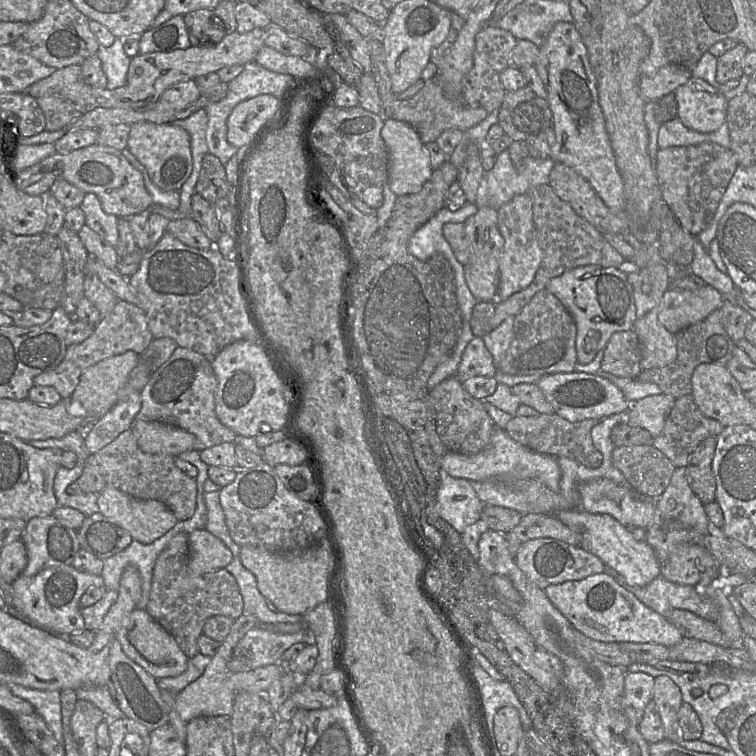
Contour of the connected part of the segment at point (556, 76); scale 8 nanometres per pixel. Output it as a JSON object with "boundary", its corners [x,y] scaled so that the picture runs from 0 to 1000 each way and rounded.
{"boundary":[[[738,29],[713,67],[708,90],[725,126],[734,177],[726,209],[769,231],[810,280],[824,280],[828,271],[825,241],[791,134],[790,106],[767,44],[758,30]]]}

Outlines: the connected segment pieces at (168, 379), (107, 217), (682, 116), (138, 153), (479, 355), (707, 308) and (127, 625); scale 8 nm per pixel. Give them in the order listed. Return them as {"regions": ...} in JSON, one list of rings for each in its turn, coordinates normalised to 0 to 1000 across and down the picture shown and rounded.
{"regions":[[[[235,458],[187,516],[187,540],[179,553],[216,558],[246,569],[258,577],[255,595],[261,597],[307,585],[313,573],[295,562],[286,549],[286,516],[287,499],[279,483],[279,474]]],[[[112,255],[107,275],[112,284],[112,296],[153,328],[157,323],[157,287],[140,282],[124,255]]],[[[914,102],[893,119],[897,156],[911,171],[939,176],[962,161],[963,134],[952,118]]],[[[188,160],[172,167],[169,197],[193,222],[201,241],[216,253],[238,253],[254,229],[250,177],[238,167]]],[[[626,446],[618,455],[603,497],[610,505],[628,497],[655,499],[657,484],[636,446]]],[[[939,377],[923,384],[884,382],[876,394],[872,426],[889,442],[918,430],[952,409],[958,393]]],[[[179,804],[171,812],[155,833],[152,845],[157,849],[165,866],[205,898],[235,894],[247,884],[249,870],[229,841],[190,806]]]]}

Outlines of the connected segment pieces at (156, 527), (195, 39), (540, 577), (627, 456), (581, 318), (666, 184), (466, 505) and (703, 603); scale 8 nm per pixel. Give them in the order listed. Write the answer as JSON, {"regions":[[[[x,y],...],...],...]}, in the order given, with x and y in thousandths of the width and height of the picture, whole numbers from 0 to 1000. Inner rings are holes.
{"regions":[[[[140,642],[130,652],[128,668],[136,683],[171,704],[176,714],[189,720],[201,718],[224,702],[235,689],[217,665],[202,660],[176,659],[146,642]]],[[[263,12],[243,20],[243,28],[254,60],[287,58],[299,46],[298,40],[283,28],[283,16]]],[[[710,712],[694,717],[683,733],[681,743],[696,763],[717,780],[730,772],[770,767],[800,755],[799,745],[788,734],[770,724],[731,712]]],[[[864,589],[813,591],[810,611],[831,640],[853,657],[872,657],[894,620],[889,610]]],[[[776,351],[747,358],[726,370],[722,384],[741,397],[762,430],[763,479],[779,481],[813,439],[836,437],[844,421],[837,380],[817,354]]],[[[943,188],[870,198],[866,226],[877,263],[907,307],[922,315],[938,299],[935,295],[943,290],[976,220],[975,208],[966,196]]],[[[582,618],[579,679],[606,705],[632,689],[640,671],[623,636],[601,632]]],[[[820,759],[813,766],[852,800],[880,817],[893,806],[913,808],[938,821],[947,823],[950,817],[947,800],[930,784],[925,784],[922,776],[888,770],[874,761],[848,776],[832,775]]]]}

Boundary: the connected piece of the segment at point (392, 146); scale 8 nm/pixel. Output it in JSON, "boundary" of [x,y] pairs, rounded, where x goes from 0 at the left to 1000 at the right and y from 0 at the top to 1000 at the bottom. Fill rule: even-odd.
{"boundary":[[[511,157],[504,181],[513,200],[513,246],[525,259],[553,254],[569,237],[573,224],[569,221],[566,202],[550,173],[540,164],[522,157]]]}

